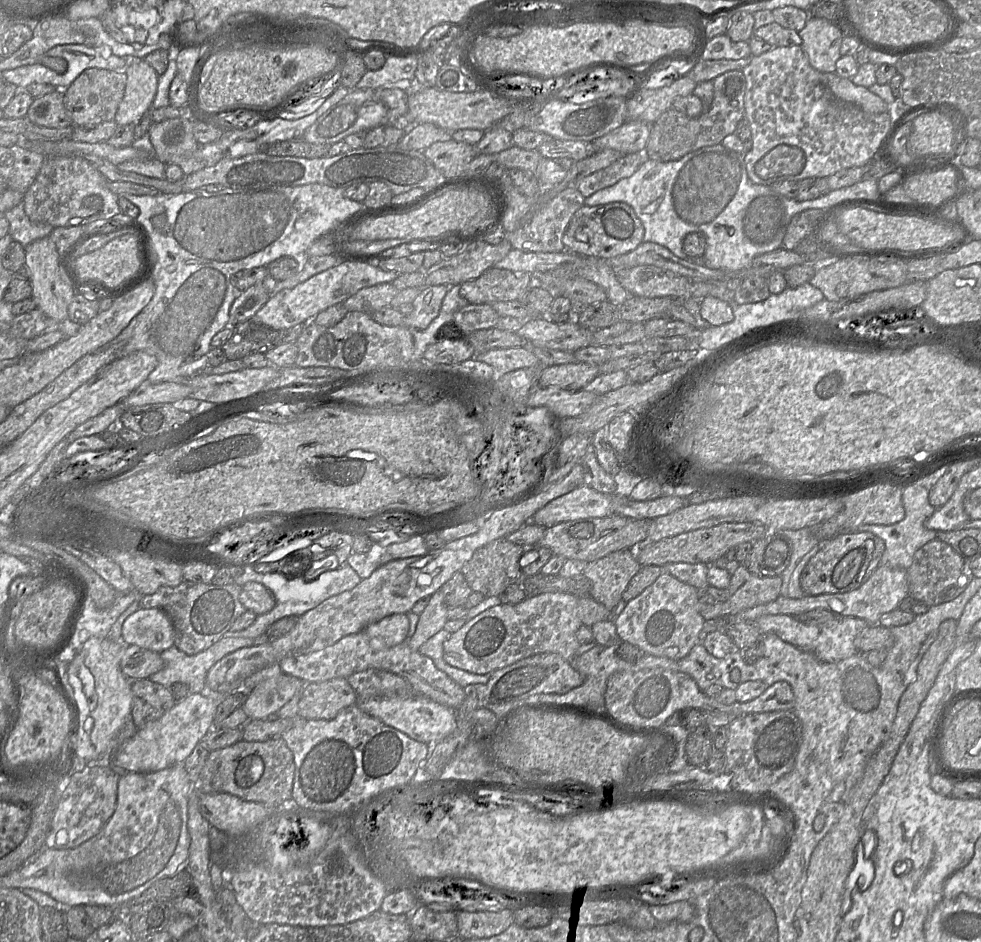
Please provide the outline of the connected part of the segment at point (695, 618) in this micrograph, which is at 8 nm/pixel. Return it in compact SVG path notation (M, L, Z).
M663 572L640 595L626 603L624 610L613 621L621 640L645 653L681 659L705 633L705 619L698 612L700 590Z

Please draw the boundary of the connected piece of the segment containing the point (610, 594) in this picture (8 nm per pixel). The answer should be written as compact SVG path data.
M635 549L612 552L586 563L583 575L591 581L590 596L610 611L622 599L630 580L641 564L635 558Z

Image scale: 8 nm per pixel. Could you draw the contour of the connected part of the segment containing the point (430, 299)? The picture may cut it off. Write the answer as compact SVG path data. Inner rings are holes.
M434 285L422 287L421 289L421 292L412 302L413 311L404 317L404 326L407 328L426 329L438 316L449 286Z

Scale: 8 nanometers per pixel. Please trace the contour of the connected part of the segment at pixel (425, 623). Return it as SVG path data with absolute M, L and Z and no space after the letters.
M440 588L429 598L426 608L419 615L415 633L404 643L407 643L413 651L418 651L422 644L443 629L448 621L447 610Z

